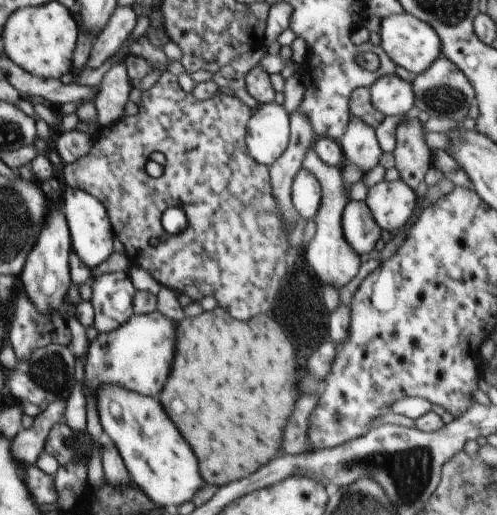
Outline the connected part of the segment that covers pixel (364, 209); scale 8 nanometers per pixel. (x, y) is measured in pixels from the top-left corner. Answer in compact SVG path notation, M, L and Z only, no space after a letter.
M349 200L342 213L342 230L347 243L361 257L374 249L383 229L375 221L366 200Z

